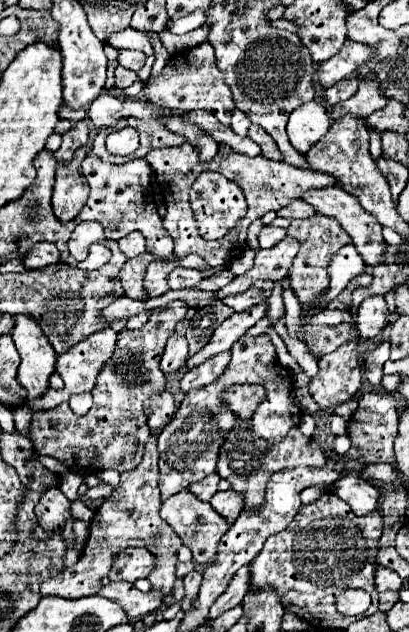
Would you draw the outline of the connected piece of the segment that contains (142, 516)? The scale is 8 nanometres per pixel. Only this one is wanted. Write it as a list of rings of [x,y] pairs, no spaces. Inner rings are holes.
[[[150,436],[144,448],[142,462],[122,474],[120,490],[112,492],[112,498],[106,500],[96,512],[90,522],[90,538],[88,544],[80,556],[80,560],[72,568],[64,568],[58,576],[52,580],[46,580],[40,588],[42,596],[60,596],[60,598],[84,598],[90,594],[98,594],[102,588],[100,580],[110,572],[112,554],[122,552],[128,546],[140,546],[148,548],[156,556],[154,570],[150,572],[148,580],[152,584],[152,590],[158,590],[166,596],[172,594],[174,580],[176,580],[176,552],[182,546],[180,536],[172,530],[170,524],[166,524],[160,518],[160,488],[158,488],[158,450],[156,450],[156,436]]]

